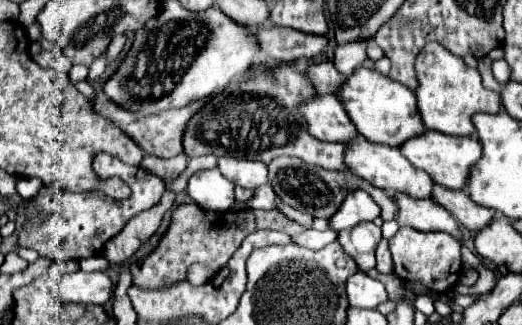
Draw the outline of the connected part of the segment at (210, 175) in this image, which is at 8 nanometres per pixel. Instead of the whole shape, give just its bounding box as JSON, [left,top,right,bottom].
[185,168,235,212]

